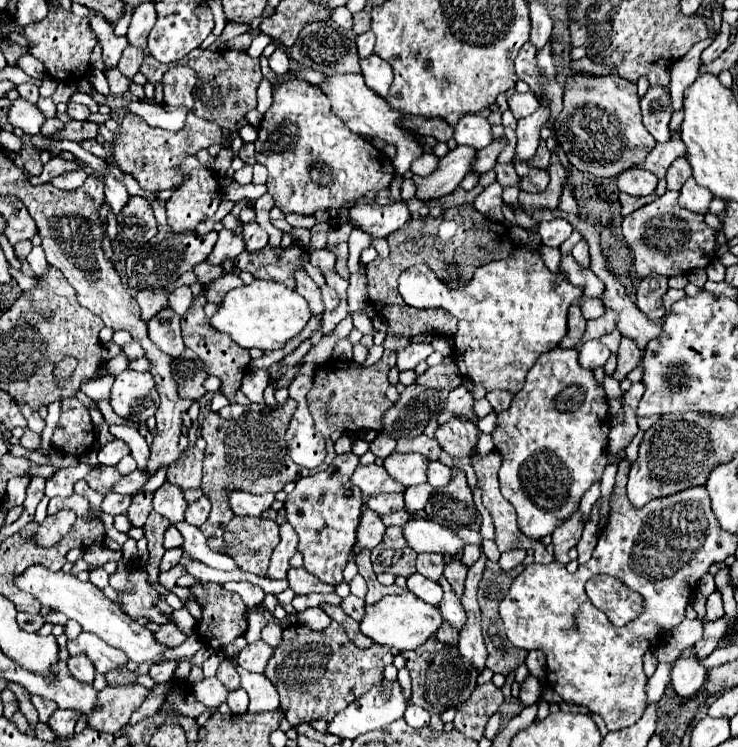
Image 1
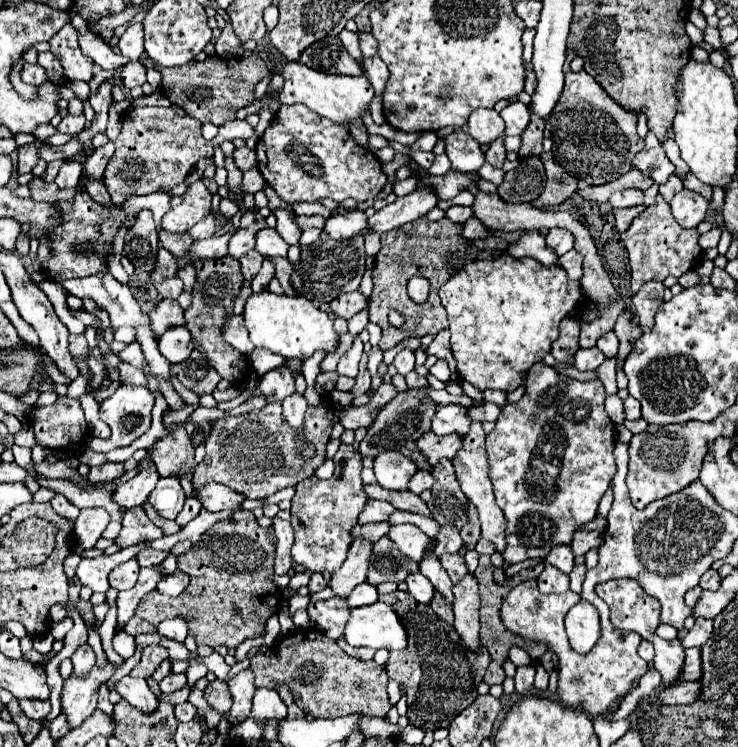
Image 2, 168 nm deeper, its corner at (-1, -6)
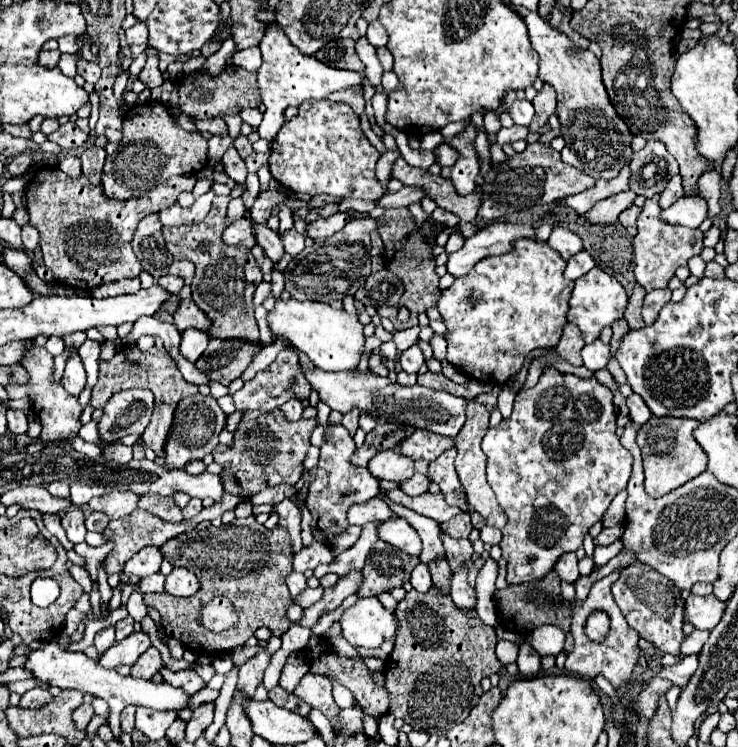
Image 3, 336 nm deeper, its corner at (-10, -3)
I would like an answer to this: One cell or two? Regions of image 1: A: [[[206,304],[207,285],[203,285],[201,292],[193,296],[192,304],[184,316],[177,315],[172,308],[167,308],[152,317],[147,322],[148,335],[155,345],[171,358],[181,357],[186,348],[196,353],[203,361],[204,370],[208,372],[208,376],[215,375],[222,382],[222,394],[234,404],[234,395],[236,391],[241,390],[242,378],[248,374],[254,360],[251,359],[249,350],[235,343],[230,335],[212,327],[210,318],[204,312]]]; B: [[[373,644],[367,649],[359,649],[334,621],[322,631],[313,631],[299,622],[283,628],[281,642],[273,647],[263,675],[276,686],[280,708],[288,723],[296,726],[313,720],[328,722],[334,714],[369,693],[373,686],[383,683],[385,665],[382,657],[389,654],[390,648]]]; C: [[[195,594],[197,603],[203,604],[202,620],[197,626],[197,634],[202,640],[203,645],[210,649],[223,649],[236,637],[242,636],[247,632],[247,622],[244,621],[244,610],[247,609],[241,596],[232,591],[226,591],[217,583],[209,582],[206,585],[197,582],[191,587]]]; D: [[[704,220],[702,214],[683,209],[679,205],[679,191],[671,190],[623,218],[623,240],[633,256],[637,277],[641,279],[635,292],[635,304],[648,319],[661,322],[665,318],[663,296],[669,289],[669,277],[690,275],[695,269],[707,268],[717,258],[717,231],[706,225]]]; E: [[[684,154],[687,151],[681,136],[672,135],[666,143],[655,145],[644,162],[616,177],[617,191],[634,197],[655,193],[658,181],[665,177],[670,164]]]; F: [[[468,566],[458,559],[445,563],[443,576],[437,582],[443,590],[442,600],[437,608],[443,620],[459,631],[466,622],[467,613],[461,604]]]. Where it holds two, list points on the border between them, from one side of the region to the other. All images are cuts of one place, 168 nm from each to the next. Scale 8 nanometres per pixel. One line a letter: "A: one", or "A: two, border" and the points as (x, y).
A: two, border (182, 316), (180, 333), (183, 343), (187, 347)
B: one
C: one
D: two, border (667, 278), (662, 274), (652, 273), (641, 279)
E: two, border (635, 168), (649, 170), (659, 179)
F: two, border (442, 576), (451, 587), (460, 598)

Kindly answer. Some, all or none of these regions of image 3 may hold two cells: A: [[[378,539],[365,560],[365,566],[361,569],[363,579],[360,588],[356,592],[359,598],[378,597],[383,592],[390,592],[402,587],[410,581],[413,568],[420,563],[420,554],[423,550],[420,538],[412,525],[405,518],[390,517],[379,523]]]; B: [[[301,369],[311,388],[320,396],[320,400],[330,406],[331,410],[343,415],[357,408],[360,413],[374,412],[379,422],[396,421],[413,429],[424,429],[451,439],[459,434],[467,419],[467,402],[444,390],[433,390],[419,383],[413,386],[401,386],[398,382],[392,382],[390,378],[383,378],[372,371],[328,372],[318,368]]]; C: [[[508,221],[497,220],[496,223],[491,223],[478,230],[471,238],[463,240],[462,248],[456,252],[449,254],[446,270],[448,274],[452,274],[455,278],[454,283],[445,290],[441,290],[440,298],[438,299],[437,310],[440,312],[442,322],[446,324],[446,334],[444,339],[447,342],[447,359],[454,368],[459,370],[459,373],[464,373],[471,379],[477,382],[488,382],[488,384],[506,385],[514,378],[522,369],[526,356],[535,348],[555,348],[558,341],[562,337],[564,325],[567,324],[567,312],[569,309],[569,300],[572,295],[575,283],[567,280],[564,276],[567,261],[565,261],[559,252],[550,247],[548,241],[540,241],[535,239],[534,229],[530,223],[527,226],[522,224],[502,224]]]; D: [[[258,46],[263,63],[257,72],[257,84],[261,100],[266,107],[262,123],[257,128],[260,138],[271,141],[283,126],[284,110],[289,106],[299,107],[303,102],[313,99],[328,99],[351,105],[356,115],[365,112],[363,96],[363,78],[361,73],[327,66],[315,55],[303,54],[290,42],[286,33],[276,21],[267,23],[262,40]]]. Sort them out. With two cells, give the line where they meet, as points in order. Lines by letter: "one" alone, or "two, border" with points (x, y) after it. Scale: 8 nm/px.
A: two, border (379, 539), (399, 548), (418, 557)
B: one
C: two, border (534, 239), (520, 237), (510, 245), (508, 251), (483, 257), (465, 274), (455, 278)
D: two, border (361, 86), (347, 86), (341, 90), (332, 91), (327, 98)

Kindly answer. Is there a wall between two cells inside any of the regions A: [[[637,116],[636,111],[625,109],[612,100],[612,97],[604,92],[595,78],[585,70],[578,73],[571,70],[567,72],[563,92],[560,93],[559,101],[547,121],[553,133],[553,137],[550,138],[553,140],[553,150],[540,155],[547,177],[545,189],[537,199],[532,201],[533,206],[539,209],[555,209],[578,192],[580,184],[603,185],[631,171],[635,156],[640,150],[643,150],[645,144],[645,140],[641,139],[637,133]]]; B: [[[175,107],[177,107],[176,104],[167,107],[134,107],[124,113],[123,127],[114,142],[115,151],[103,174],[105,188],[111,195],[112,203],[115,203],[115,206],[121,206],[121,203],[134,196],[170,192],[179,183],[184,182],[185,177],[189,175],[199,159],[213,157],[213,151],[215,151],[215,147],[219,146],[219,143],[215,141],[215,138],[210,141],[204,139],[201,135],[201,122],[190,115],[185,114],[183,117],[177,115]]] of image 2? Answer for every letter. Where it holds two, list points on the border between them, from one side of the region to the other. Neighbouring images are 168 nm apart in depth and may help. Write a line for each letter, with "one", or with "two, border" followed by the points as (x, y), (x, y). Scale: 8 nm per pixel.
A: two, border (552, 151), (554, 158), (579, 184)
B: one

